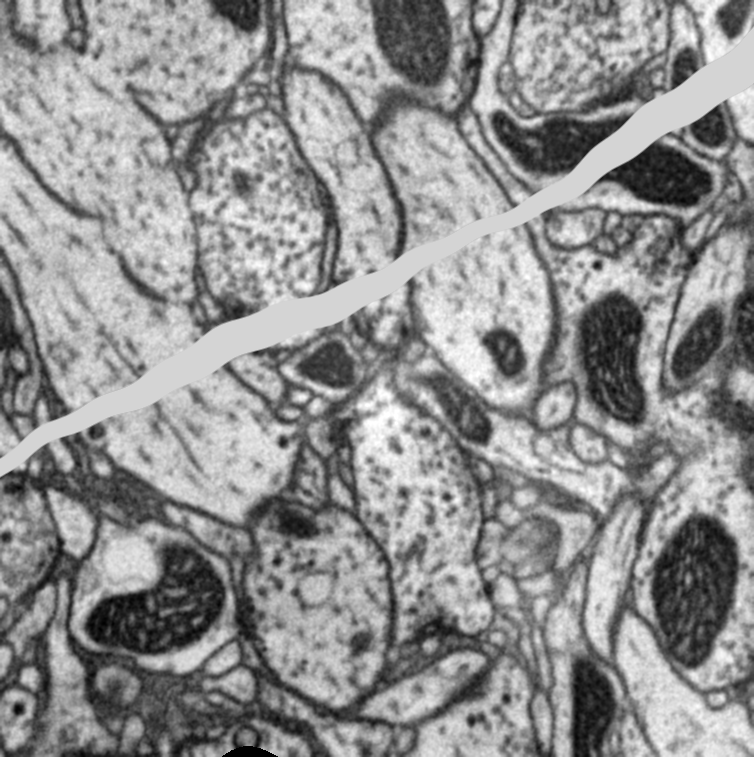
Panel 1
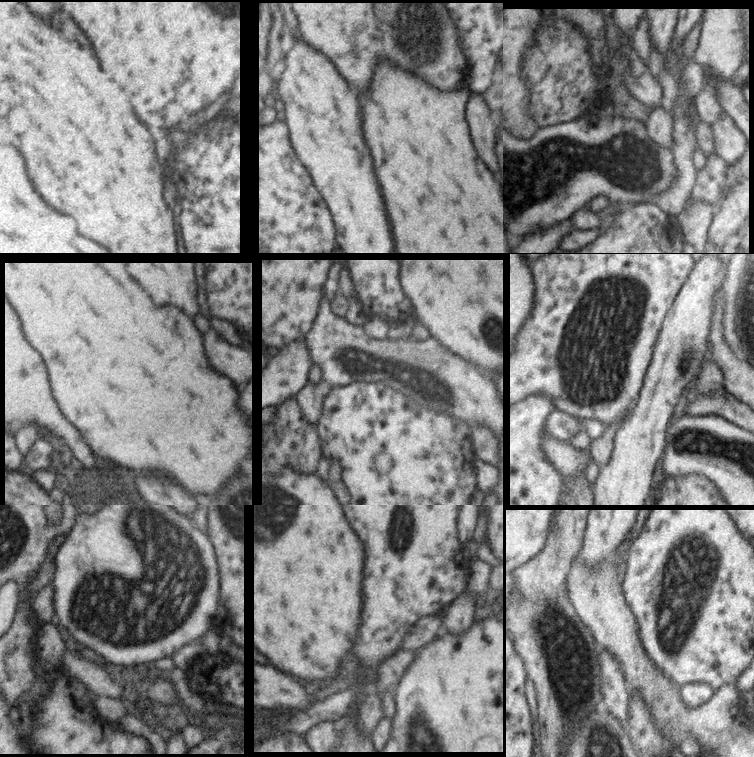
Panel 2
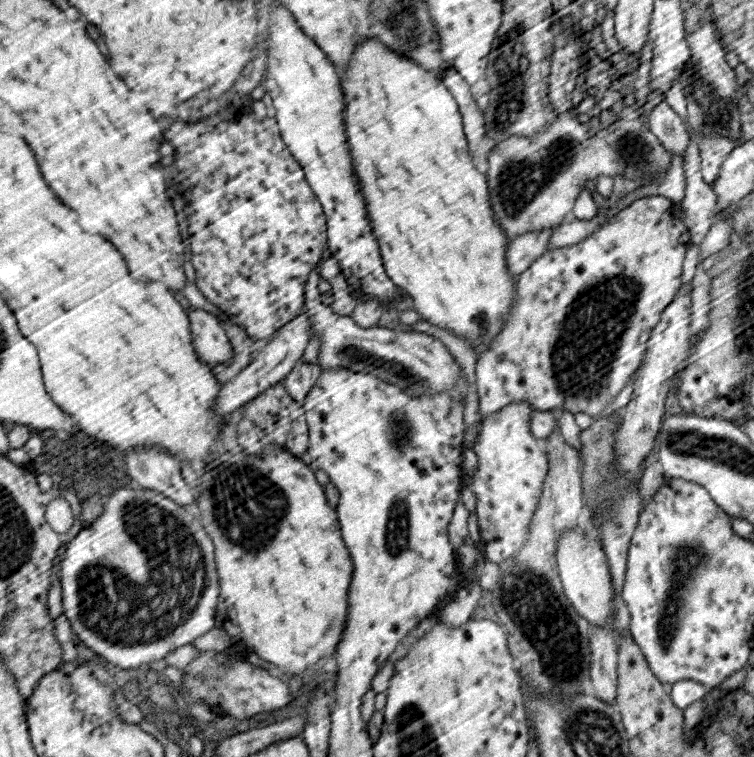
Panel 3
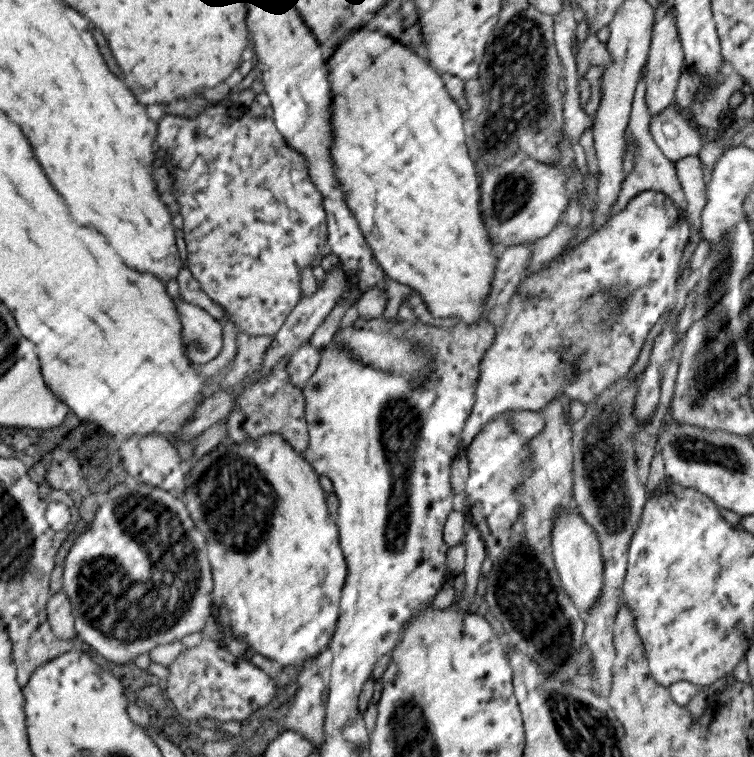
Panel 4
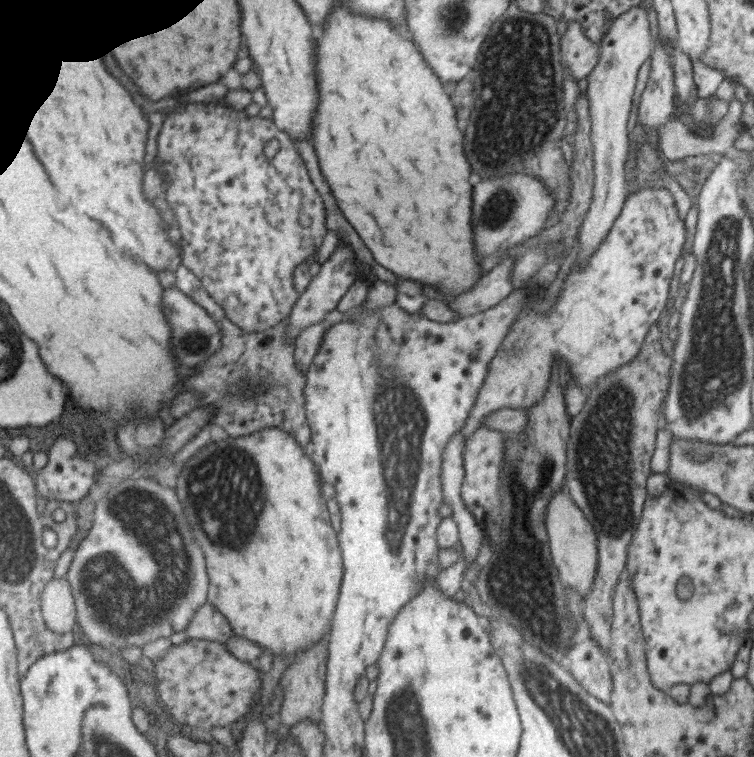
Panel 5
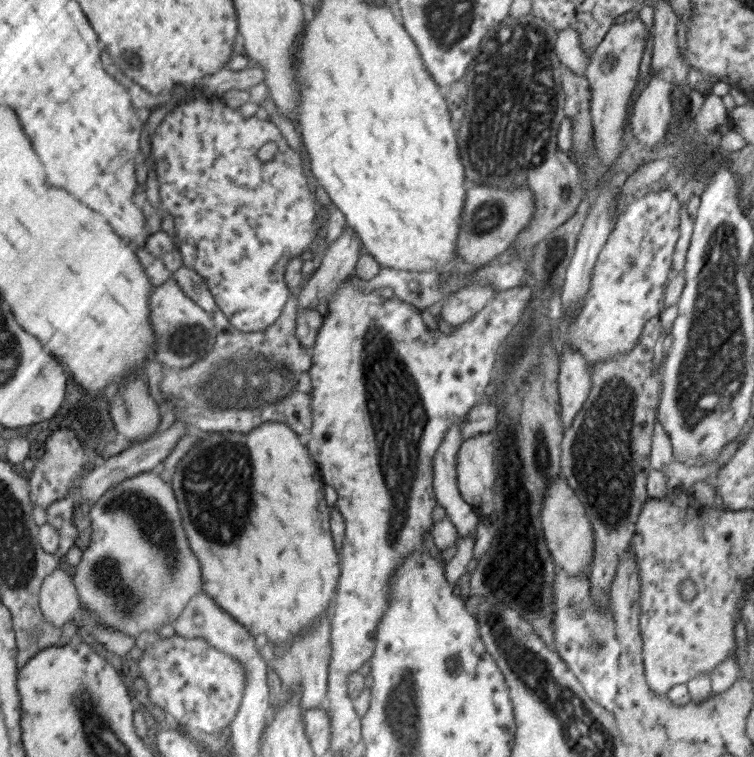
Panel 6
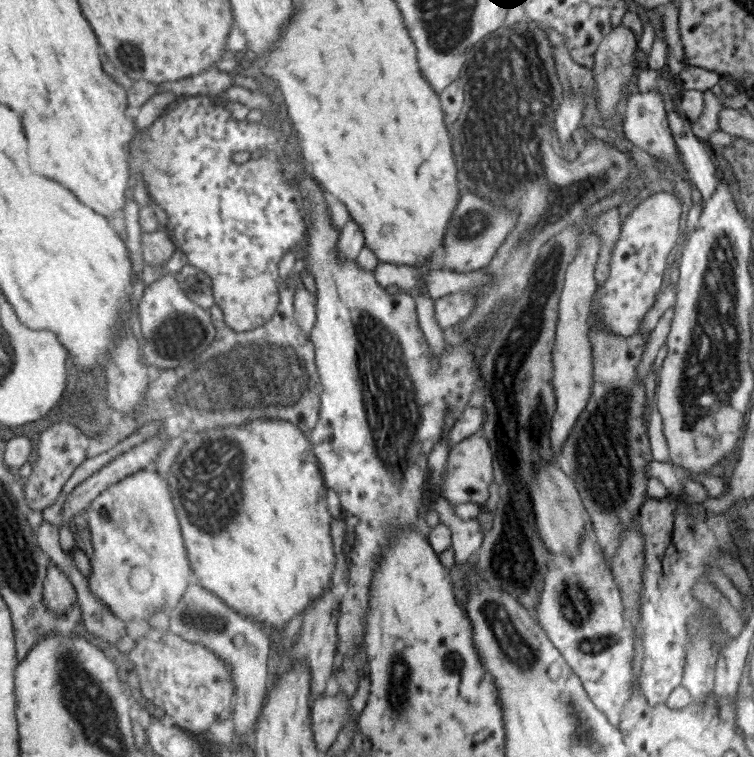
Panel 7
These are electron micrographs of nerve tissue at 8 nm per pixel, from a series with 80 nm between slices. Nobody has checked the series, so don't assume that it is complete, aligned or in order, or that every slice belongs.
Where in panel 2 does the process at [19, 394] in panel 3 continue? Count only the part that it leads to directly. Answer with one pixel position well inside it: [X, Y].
[15, 375]

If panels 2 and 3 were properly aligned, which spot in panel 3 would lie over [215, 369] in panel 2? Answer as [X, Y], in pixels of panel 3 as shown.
[210, 359]

